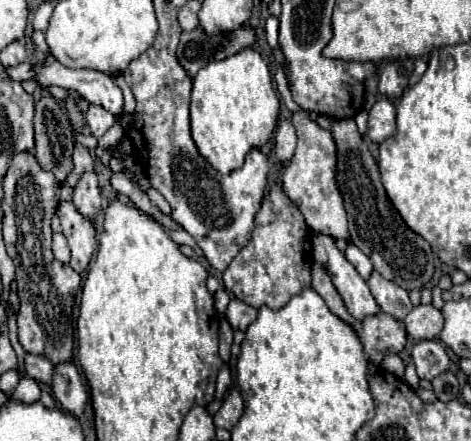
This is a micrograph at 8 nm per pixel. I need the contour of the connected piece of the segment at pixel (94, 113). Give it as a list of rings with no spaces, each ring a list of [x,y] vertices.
[[[90,106],[88,114],[86,114],[86,122],[92,130],[92,136],[100,138],[114,124],[114,116],[110,112],[106,112],[102,106]]]

